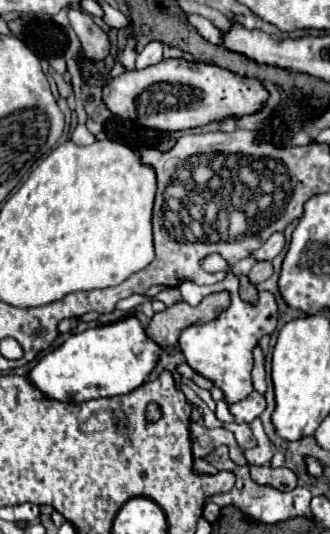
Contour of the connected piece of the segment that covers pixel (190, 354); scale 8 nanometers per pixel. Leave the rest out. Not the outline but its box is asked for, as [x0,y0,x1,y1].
[178,270,278,405]

